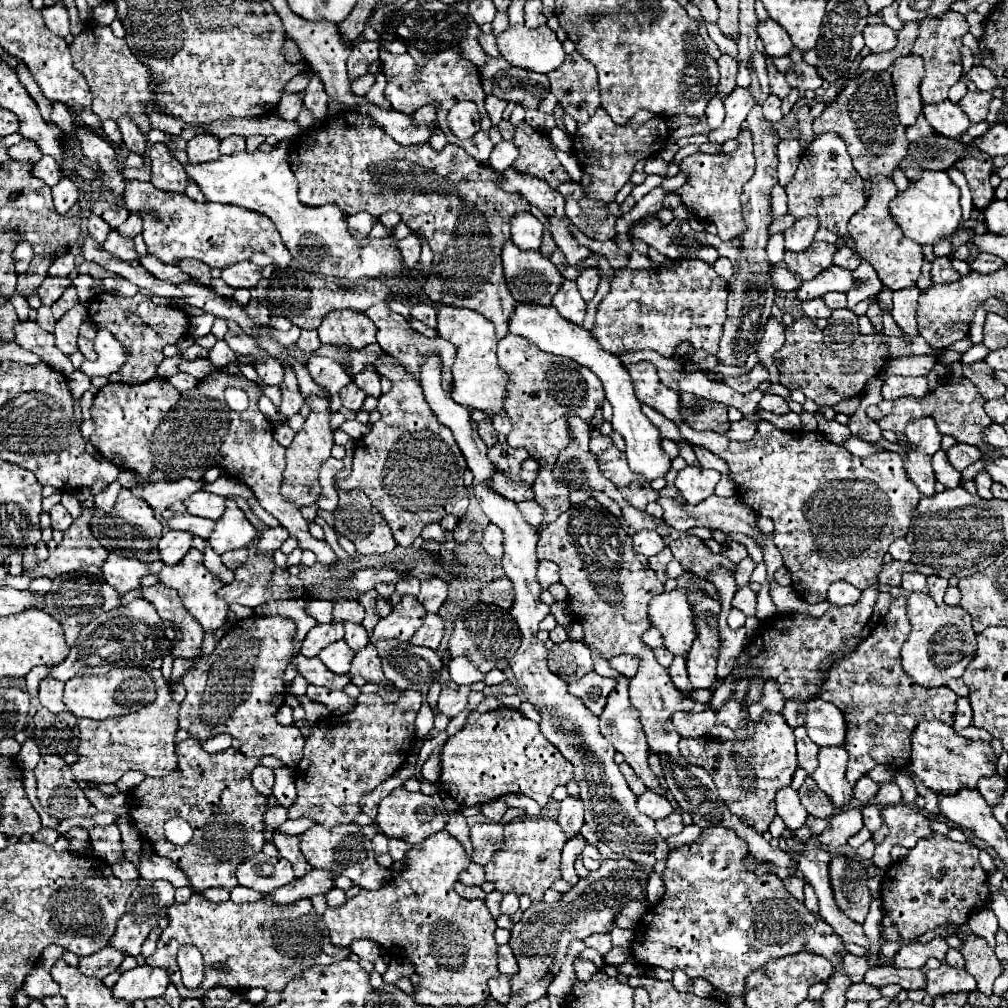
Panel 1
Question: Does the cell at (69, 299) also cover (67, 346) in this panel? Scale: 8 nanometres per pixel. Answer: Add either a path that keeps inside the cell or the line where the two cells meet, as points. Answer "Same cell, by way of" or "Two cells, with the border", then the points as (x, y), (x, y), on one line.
Two cells, with the border (57, 321), (60, 320), (71, 308), (73, 308), (73, 306), (82, 304)

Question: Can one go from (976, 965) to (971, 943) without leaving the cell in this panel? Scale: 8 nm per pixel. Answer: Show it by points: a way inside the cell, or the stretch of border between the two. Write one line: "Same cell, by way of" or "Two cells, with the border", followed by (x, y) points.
Same cell, by way of (973, 954)

